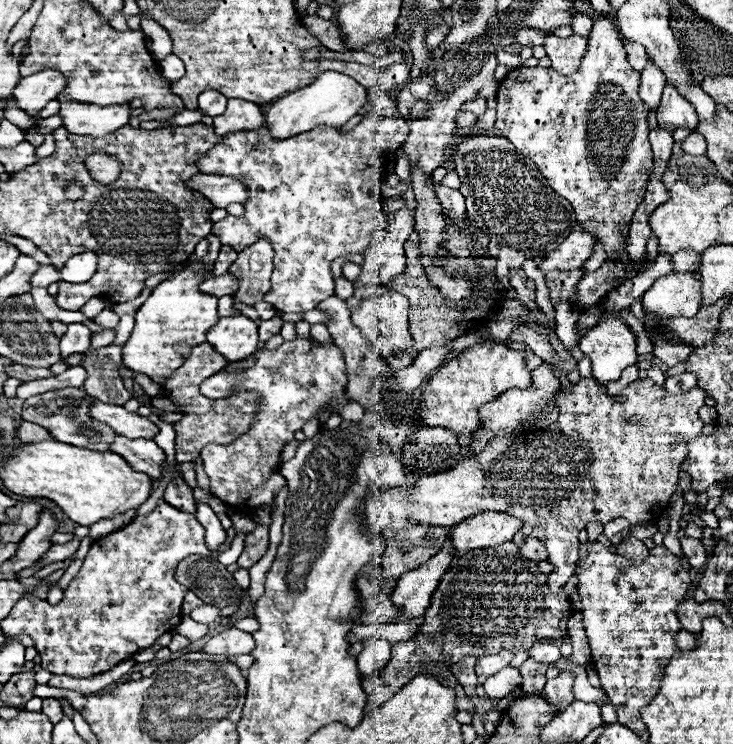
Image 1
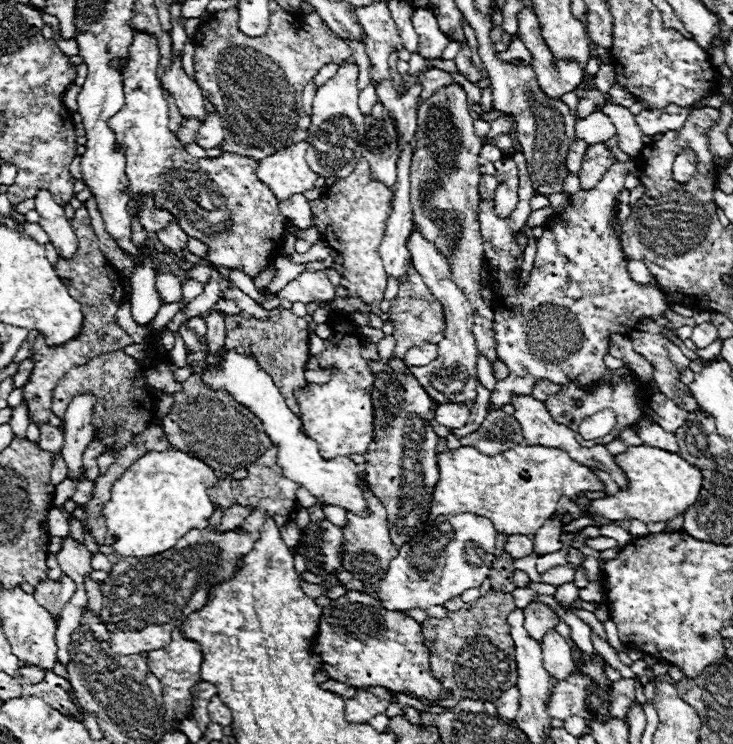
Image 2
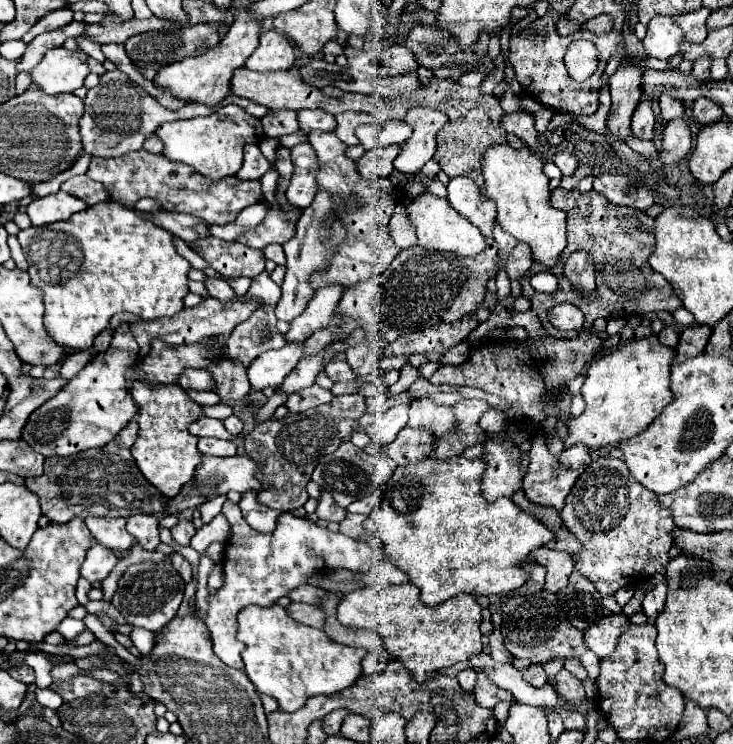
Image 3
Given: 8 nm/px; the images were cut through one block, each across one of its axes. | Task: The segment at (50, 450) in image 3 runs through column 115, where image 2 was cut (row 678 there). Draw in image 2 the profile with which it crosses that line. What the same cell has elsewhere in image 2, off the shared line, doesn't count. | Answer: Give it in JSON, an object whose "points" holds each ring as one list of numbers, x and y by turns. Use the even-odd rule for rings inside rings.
{"points":[[348,590,342,598,332,600,332,604,322,610,314,652,322,656,328,676,346,682,348,686,384,686,390,692,424,698,432,704,436,704,440,696,440,680,430,672,430,652,424,646,422,626,404,612,400,614,382,608,380,600,370,598,368,594]]}

